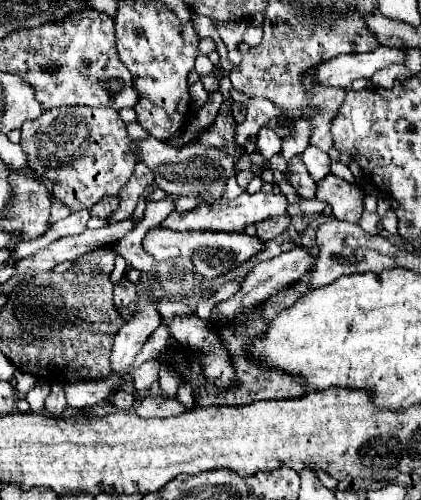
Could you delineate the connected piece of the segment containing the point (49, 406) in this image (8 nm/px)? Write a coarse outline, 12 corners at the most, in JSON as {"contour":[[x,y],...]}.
{"contour":[[59,383],[51,385],[45,411],[61,417],[67,401]]}

